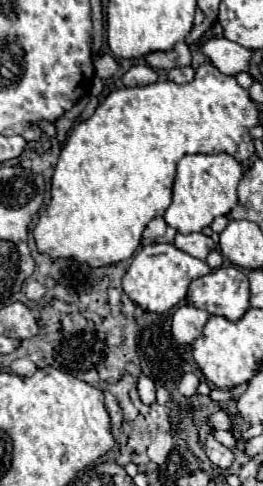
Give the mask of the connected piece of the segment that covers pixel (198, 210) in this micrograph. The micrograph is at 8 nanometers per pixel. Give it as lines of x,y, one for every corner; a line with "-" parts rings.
184,155
178,161
178,175
174,181
174,199
164,213
164,221
178,233
198,233
208,227
214,217
230,213
238,203
238,183
244,167
230,155

